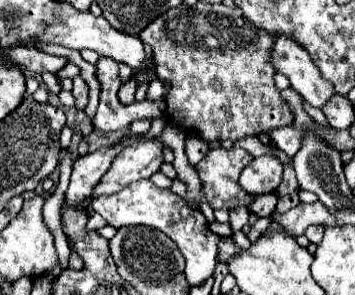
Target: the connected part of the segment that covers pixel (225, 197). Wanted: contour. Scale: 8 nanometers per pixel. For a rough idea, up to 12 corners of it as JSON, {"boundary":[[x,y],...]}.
{"boundary":[[217,148],[195,166],[213,210],[255,202],[239,174],[253,160],[241,148]]}

